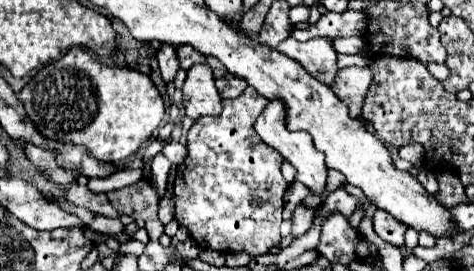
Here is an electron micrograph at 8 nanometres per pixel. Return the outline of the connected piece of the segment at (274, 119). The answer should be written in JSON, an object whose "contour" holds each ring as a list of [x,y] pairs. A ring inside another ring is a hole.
{"contour":[[[269,99],[263,113],[259,115],[259,119],[255,121],[255,131],[259,133],[259,137],[263,139],[263,143],[267,143],[269,147],[273,147],[275,151],[281,153],[281,157],[285,161],[289,161],[295,169],[297,169],[297,181],[301,181],[303,185],[307,185],[313,193],[323,193],[325,189],[325,179],[327,179],[327,165],[325,165],[325,155],[319,153],[313,143],[311,143],[311,135],[307,133],[293,133],[287,131],[285,123],[285,107],[283,103],[279,103],[279,99]]]}

